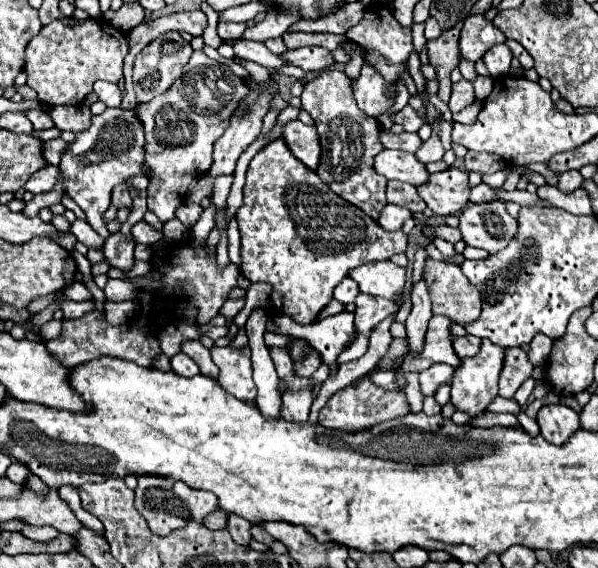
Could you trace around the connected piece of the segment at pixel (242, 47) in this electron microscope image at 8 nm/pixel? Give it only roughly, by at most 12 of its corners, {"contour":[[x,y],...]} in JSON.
{"contour":[[236,40],[234,54],[268,70],[286,66],[284,54],[270,52],[264,42]]}

